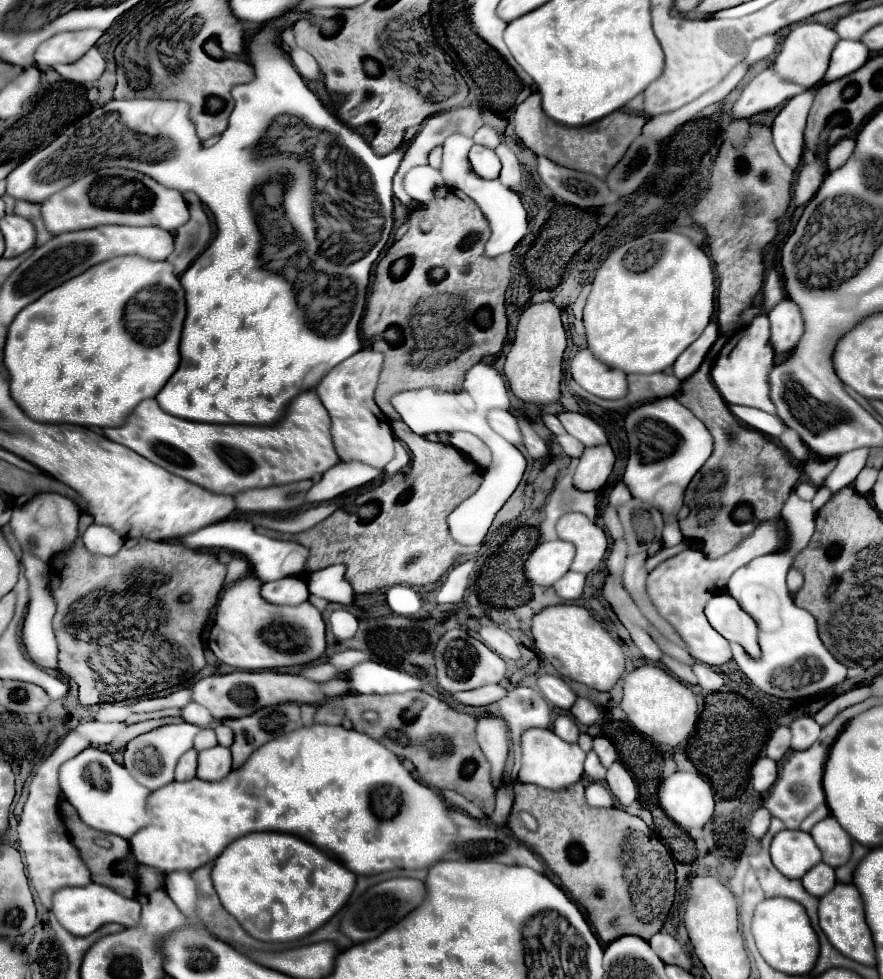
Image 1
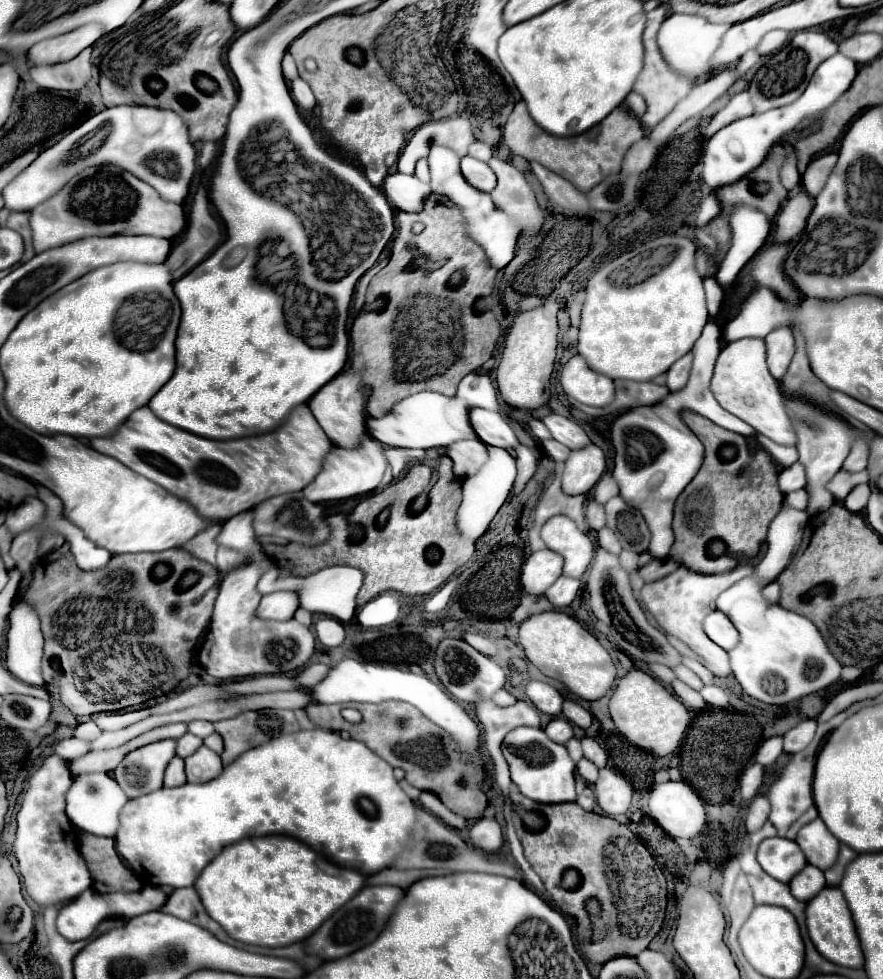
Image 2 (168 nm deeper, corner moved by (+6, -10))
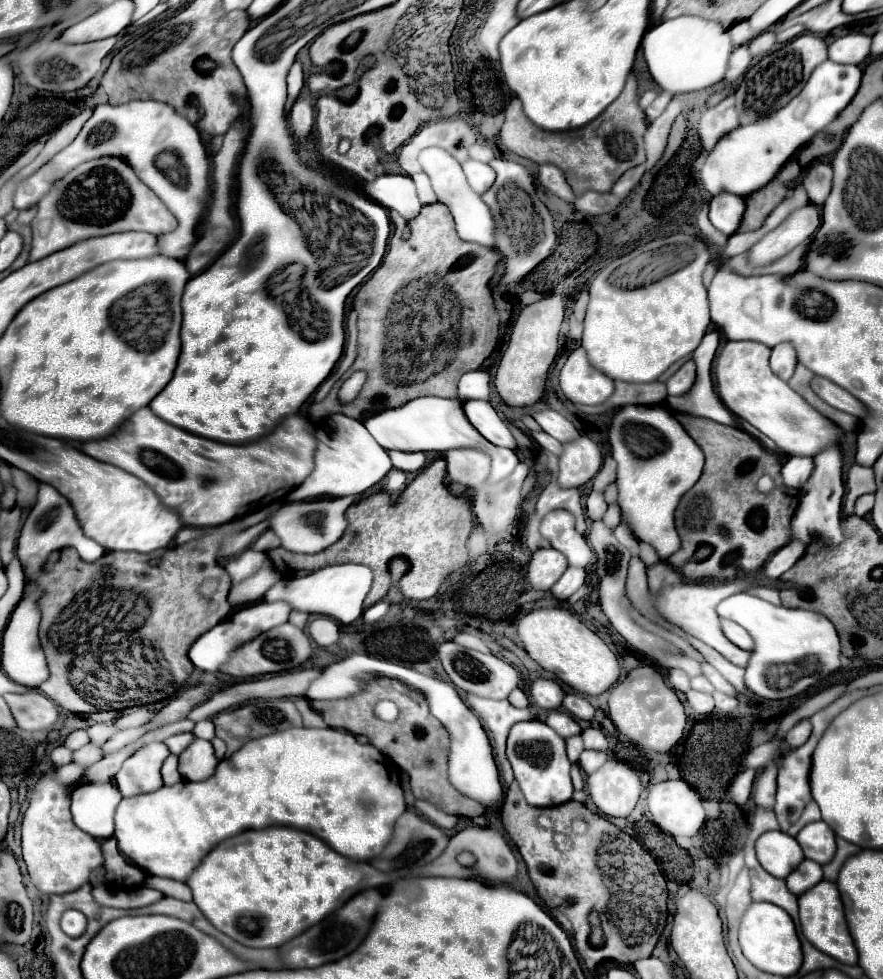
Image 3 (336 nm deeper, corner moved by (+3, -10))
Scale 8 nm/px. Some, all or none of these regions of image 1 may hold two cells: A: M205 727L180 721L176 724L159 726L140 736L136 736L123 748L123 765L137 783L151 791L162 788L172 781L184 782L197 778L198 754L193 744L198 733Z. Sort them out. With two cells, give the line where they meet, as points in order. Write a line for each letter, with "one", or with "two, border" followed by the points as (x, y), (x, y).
A: two, border (192, 749), (188, 749), (176, 762), (174, 769), (175, 780)

